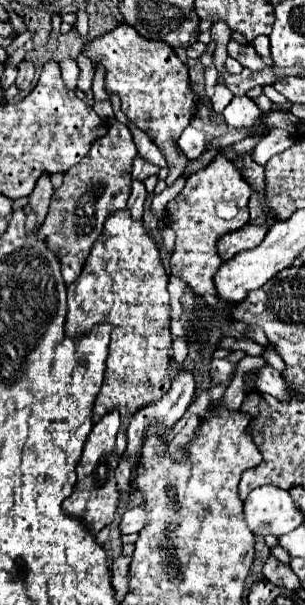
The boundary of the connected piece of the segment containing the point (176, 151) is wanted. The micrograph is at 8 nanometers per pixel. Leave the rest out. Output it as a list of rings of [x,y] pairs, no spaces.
[[[125,23],[111,33],[89,41],[81,53],[85,53],[93,63],[101,61],[105,65],[105,89],[121,97],[121,109],[127,119],[143,129],[161,149],[169,165],[165,183],[173,185],[173,181],[185,171],[187,165],[187,157],[181,153],[177,139],[189,125],[199,105],[199,95],[191,87],[187,65],[167,43],[143,39],[131,25]]]

